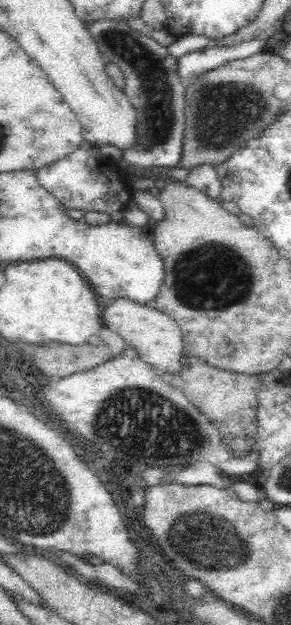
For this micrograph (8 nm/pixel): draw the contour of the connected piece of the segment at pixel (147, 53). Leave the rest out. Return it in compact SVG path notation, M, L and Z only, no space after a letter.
M100 22L90 28L92 38L96 40L96 46L102 56L106 56L110 62L118 64L118 68L126 76L126 88L124 94L132 102L136 110L136 130L134 140L124 148L122 166L126 162L130 164L142 164L142 166L164 166L164 168L176 168L184 154L184 130L186 130L186 96L184 96L184 78L180 76L180 62L170 54L168 38L158 36L150 38L142 32L132 30L128 24L120 22Z

